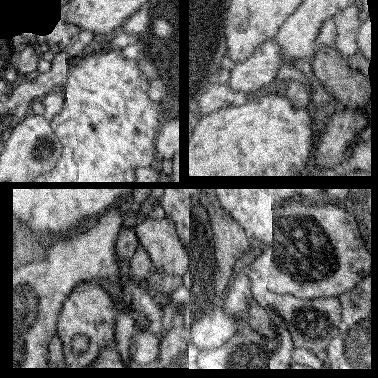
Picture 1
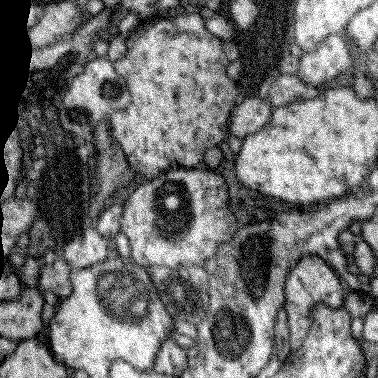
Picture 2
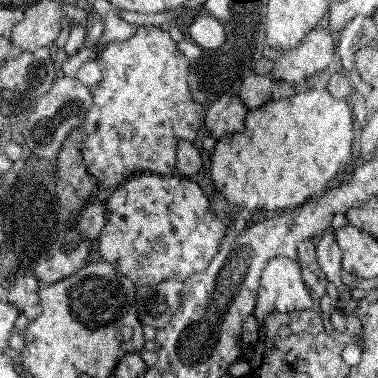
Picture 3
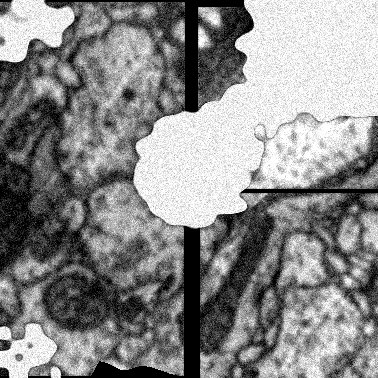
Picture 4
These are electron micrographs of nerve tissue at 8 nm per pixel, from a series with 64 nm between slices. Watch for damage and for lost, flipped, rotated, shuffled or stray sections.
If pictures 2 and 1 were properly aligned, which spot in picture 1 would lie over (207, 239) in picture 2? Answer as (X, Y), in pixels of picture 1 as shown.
(349, 277)

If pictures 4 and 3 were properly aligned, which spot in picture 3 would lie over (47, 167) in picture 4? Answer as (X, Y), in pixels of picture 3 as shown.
(76, 161)

